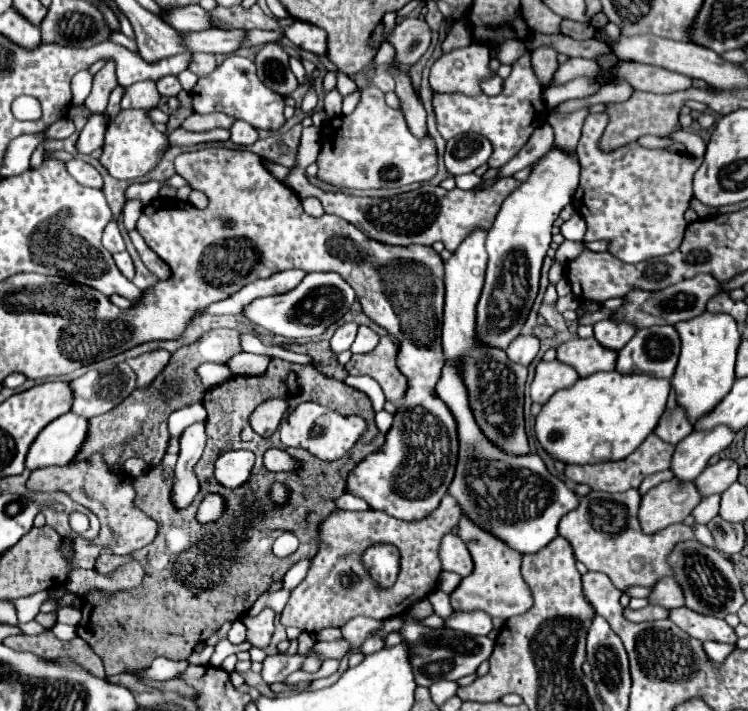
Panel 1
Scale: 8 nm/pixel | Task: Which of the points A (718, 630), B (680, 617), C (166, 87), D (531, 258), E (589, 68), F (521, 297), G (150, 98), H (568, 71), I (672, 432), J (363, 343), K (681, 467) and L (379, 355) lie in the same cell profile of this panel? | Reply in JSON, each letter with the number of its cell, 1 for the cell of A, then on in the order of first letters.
{"A":1,"B":1,"C":2,"D":3,"E":4,"F":3,"G":5,"H":4,"I":6,"J":7,"K":8,"L":9}

